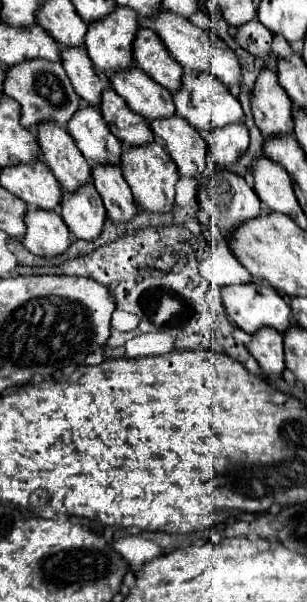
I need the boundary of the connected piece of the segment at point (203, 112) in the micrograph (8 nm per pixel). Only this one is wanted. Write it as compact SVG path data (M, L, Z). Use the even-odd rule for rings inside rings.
M206 72L184 74L180 90L172 96L174 96L174 104L176 104L176 114L186 118L198 130L214 130L214 128L220 128L220 126L226 126L232 122L242 122L242 118L244 118L238 98L232 96L230 90L220 80L216 80L214 74L206 74Z

